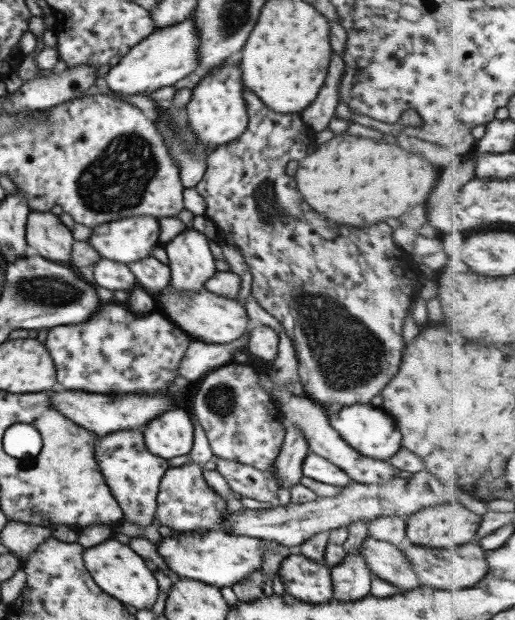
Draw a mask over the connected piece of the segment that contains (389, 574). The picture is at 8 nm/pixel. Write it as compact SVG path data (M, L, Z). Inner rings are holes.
M367 536L361 542L360 552L372 576L394 585L398 593L413 590L421 585L399 546Z

